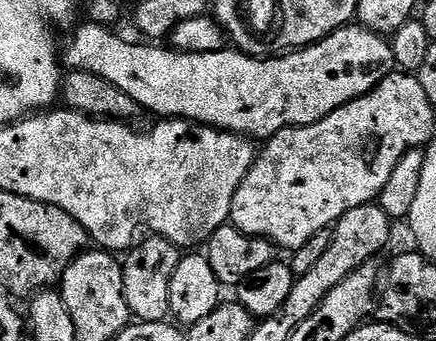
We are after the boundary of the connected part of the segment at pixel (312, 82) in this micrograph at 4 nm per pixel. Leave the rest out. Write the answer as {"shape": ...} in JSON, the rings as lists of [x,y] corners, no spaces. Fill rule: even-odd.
{"shape":[[[92,22],[84,23],[85,24],[79,25],[78,28],[74,30],[73,37],[66,42],[65,48],[63,44],[63,64],[66,69],[74,72],[90,72],[91,74],[98,75],[99,78],[106,79],[107,82],[111,82],[112,86],[117,86],[124,94],[129,95],[141,110],[154,112],[154,117],[194,120],[196,124],[209,124],[213,128],[222,128],[224,132],[236,132],[239,136],[252,138],[257,142],[268,140],[270,136],[274,136],[275,133],[284,128],[307,126],[308,124],[314,124],[323,118],[327,118],[335,109],[341,108],[345,104],[350,104],[353,100],[358,100],[360,96],[367,95],[373,88],[376,88],[380,80],[387,78],[395,68],[392,43],[390,43],[382,33],[373,32],[372,29],[364,27],[357,22],[346,24],[345,27],[332,32],[327,38],[323,38],[314,44],[309,44],[305,48],[289,50],[284,54],[274,55],[272,58],[262,58],[260,55],[248,56],[246,52],[240,50],[232,50],[233,52],[224,50],[215,53],[178,52],[177,49],[172,46],[158,46],[153,42],[139,46],[131,46],[130,43],[124,43],[122,39],[117,37],[112,27]]]}

